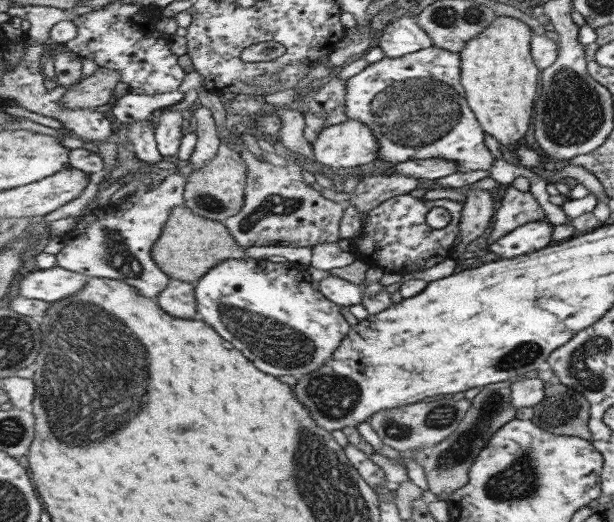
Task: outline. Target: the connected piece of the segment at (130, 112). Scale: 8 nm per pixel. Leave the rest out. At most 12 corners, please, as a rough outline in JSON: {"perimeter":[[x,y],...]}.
{"perimeter":[[180,91],[152,96],[116,97],[113,113],[120,122],[141,122],[162,108],[182,103]]}

